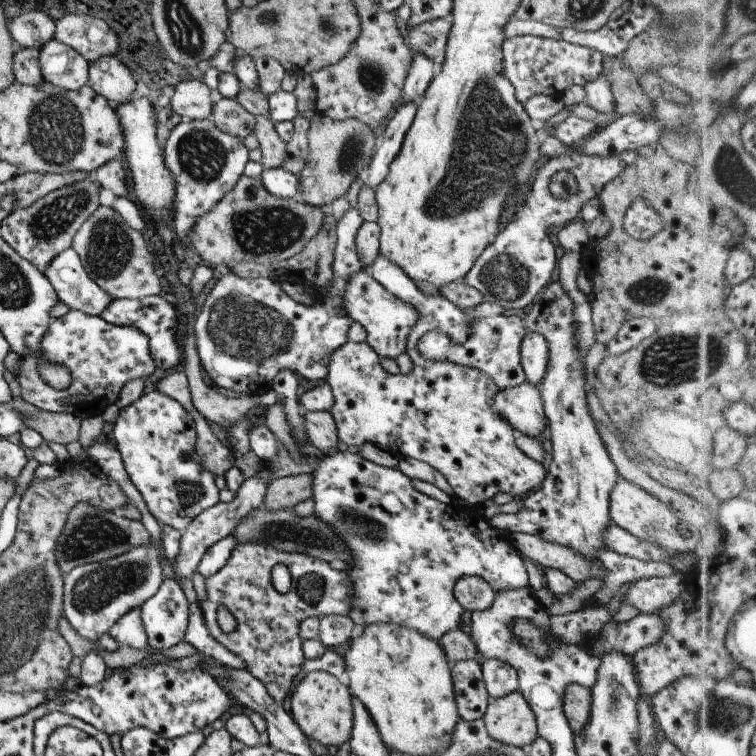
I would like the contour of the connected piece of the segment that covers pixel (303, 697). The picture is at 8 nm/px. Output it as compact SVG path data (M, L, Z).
M312 671L296 686L292 698L287 702L288 712L308 740L315 740L333 750L350 740L354 724L354 704L349 686L344 686L332 674Z

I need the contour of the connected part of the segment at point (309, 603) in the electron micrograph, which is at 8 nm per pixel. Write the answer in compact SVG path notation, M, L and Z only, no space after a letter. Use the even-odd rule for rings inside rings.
M238 544L226 565L206 579L208 596L200 602L204 621L212 638L230 652L244 658L246 670L260 680L270 698L278 704L287 702L290 686L302 671L303 641L299 636L300 624L309 617L333 615L349 616L354 598L354 584L345 571L335 570L325 561L302 552L284 552L268 544ZM283 564L290 572L292 586L283 594L272 584L272 569ZM224 606L236 619L236 629L224 634L217 624L217 608Z

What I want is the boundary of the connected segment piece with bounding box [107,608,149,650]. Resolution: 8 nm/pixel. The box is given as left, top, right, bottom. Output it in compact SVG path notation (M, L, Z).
M132 608L132 611L124 614L107 634L110 634L119 645L128 645L136 650L143 650L149 645L140 618L140 608Z

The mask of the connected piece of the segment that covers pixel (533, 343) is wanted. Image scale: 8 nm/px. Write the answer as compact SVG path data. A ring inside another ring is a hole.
M527 332L521 340L521 369L524 380L539 386L544 379L548 362L549 349L546 338L536 332Z

